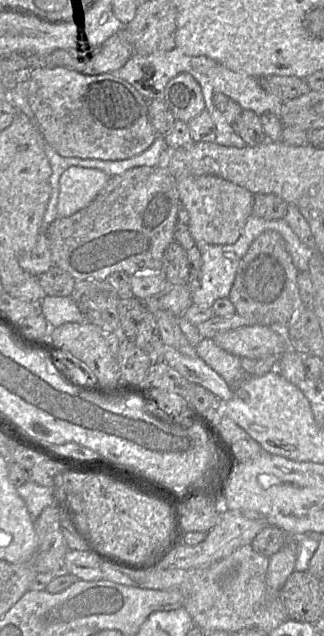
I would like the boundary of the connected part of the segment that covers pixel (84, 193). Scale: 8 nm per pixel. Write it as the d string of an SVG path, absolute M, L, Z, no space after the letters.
M69 167L59 180L57 218L72 216L89 206L109 179L98 169Z

